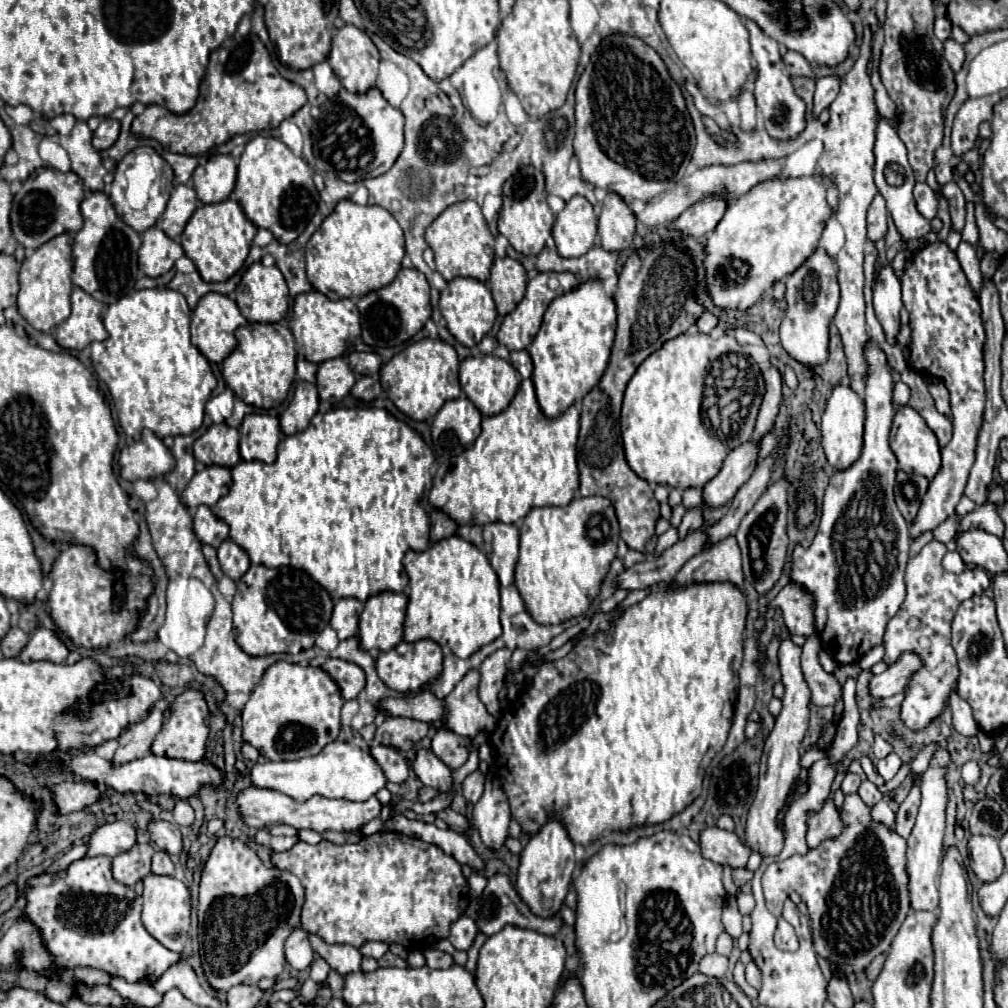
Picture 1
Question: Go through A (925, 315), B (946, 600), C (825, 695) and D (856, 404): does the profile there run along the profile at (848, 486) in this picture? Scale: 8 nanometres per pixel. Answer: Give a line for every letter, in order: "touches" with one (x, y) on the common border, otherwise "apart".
A: touches (908, 532)
B: touches (902, 601)
C: touches (819, 639)
D: touches (862, 441)

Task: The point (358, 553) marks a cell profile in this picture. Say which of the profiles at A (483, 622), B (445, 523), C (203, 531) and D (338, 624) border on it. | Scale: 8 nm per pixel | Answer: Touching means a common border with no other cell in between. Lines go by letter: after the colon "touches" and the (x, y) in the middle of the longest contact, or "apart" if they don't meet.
A: touches (403, 566)
B: touches (429, 527)
C: touches (221, 520)
D: touches (350, 597)

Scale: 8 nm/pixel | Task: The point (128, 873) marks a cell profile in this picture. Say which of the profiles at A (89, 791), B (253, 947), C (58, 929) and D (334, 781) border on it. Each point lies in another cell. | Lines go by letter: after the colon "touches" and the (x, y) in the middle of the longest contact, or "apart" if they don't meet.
A: apart
B: apart
C: touches (114, 878)
D: apart

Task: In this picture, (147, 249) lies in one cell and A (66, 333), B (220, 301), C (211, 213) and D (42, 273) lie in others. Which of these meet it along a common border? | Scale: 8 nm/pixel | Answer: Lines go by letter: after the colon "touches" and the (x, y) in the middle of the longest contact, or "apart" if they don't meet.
A: apart
B: apart
C: touches (181, 247)
D: apart

